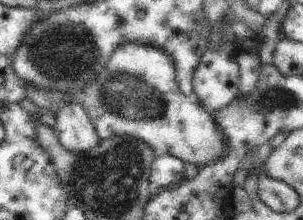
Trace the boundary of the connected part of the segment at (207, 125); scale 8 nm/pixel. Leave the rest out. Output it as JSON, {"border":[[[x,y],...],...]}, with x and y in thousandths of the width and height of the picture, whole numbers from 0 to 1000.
{"border":[[[422,191],[389,209],[350,314],[264,427],[330,632],[432,614],[479,641],[515,709],[561,700],[650,764],[743,709],[749,650],[733,586],[663,473],[597,418],[568,264],[531,223]]]}

